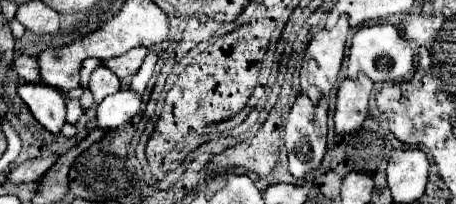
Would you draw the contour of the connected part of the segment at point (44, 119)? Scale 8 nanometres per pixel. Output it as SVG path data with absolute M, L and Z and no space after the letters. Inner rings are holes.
M20 83L16 93L28 105L38 123L54 135L60 133L66 123L66 103L58 89L44 83Z

